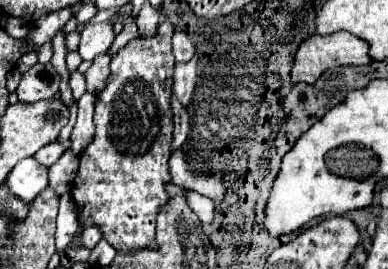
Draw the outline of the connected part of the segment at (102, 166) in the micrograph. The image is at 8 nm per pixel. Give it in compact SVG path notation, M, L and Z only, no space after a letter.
M168 18L150 38L138 36L116 52L106 86L96 94L96 134L80 154L80 168L72 186L78 220L98 226L116 250L156 248L156 214L168 202L164 184L170 182L168 158L172 140L172 34Z

